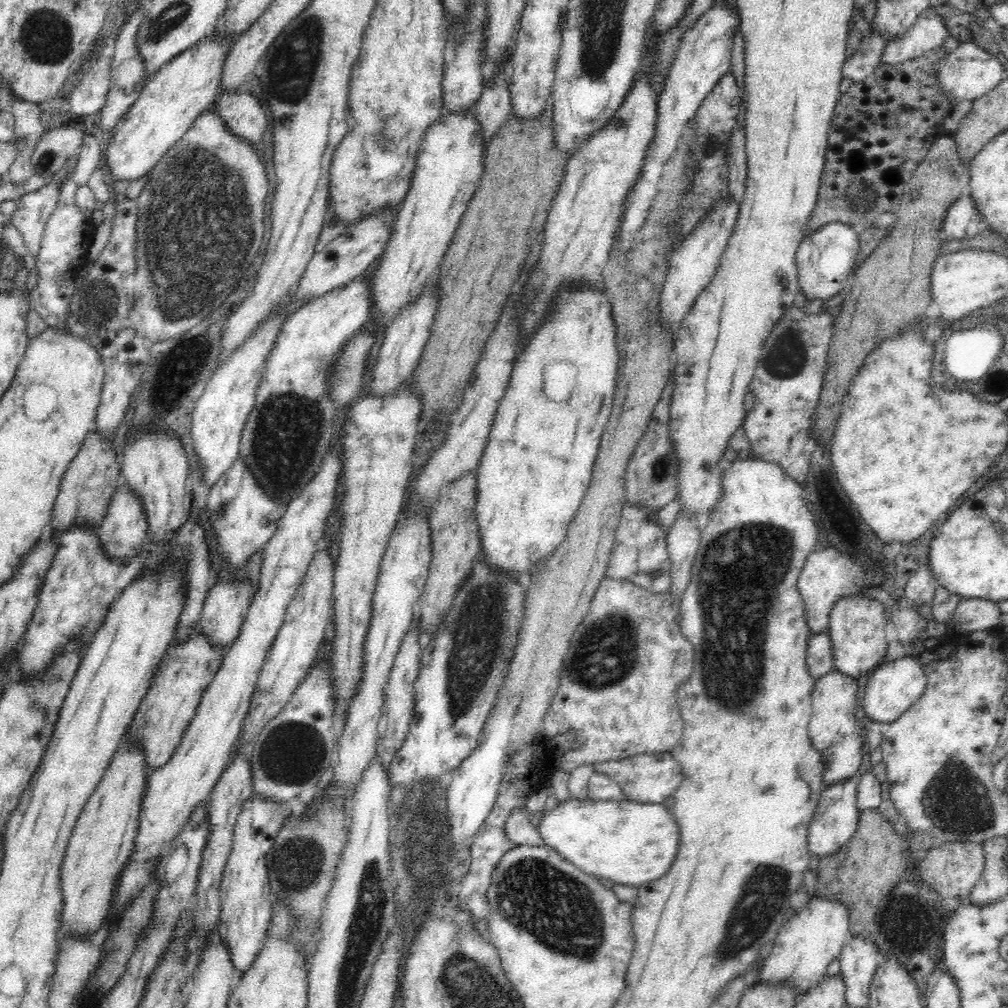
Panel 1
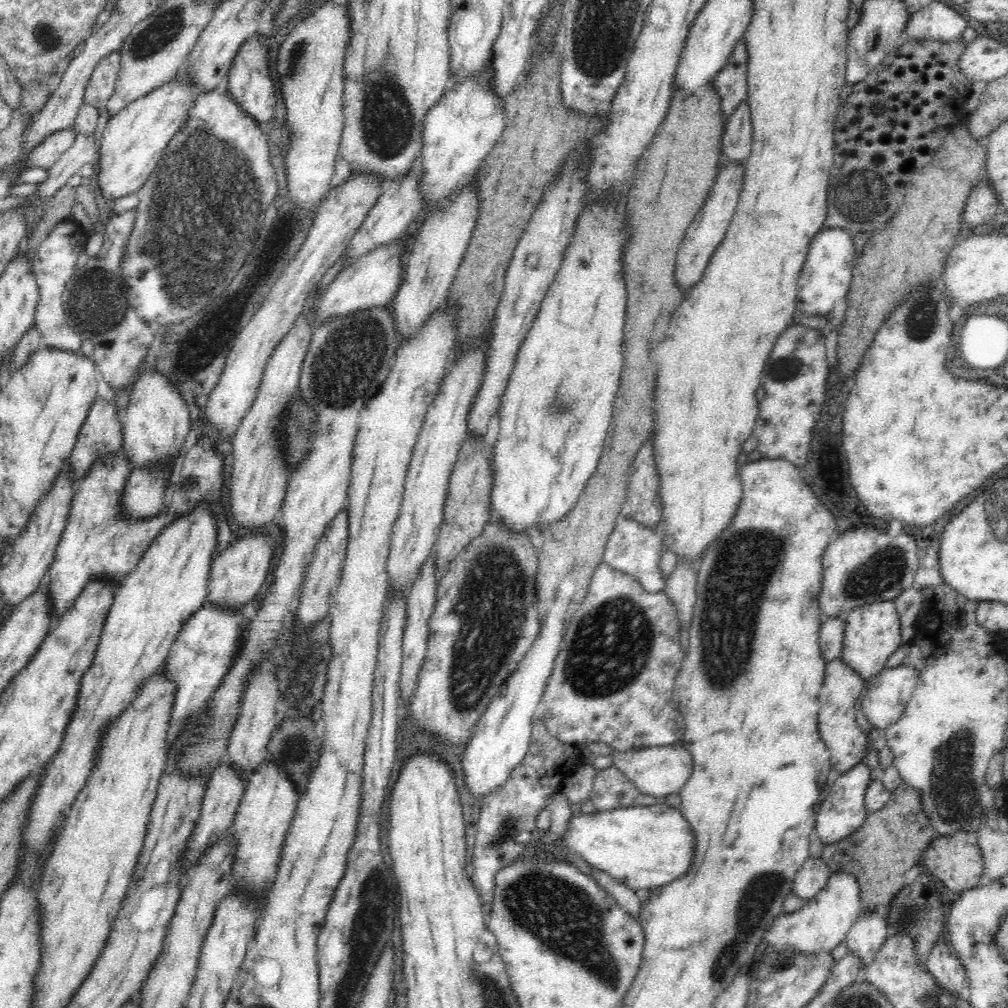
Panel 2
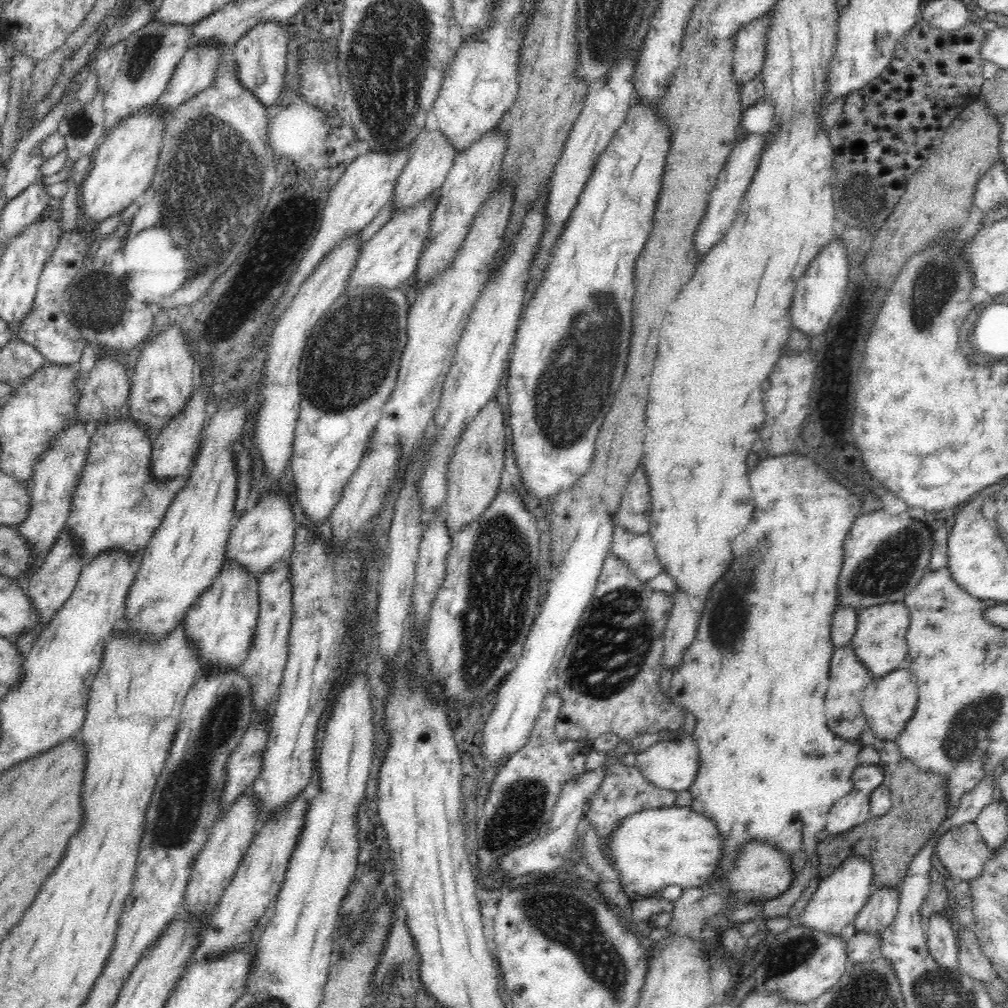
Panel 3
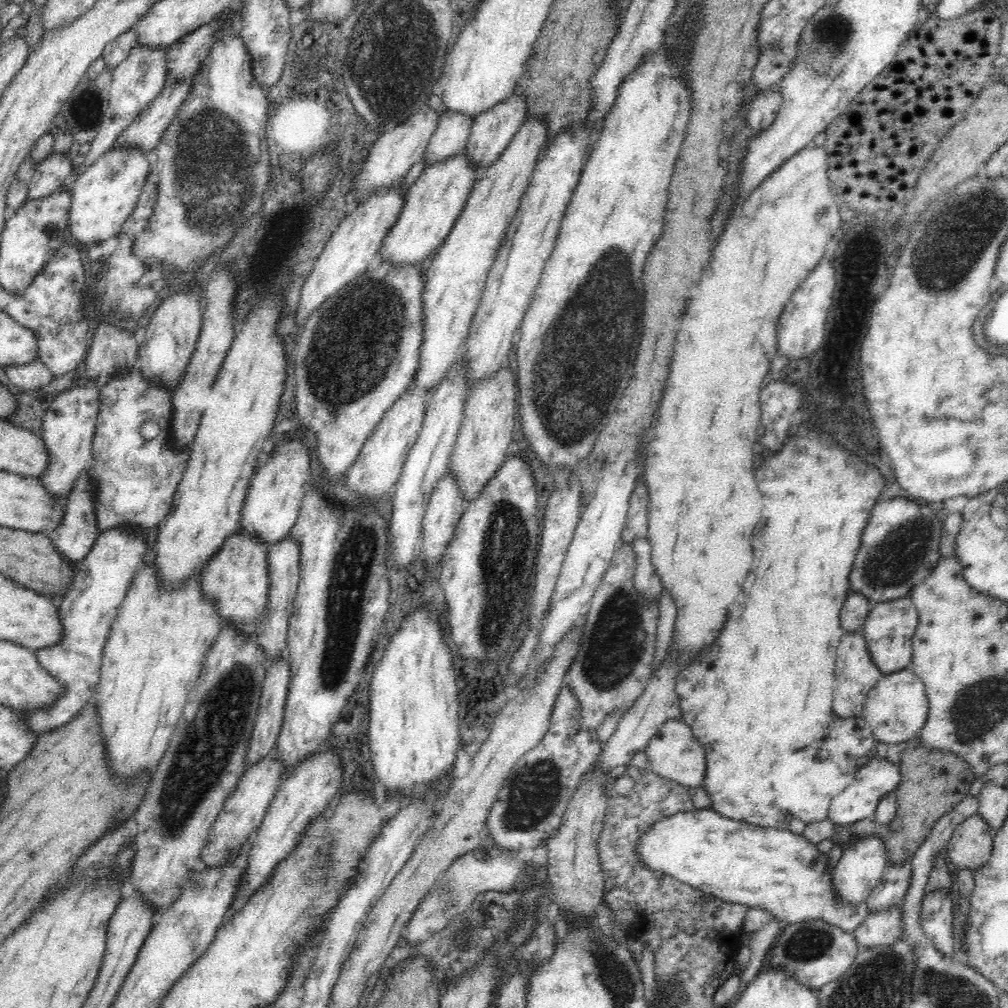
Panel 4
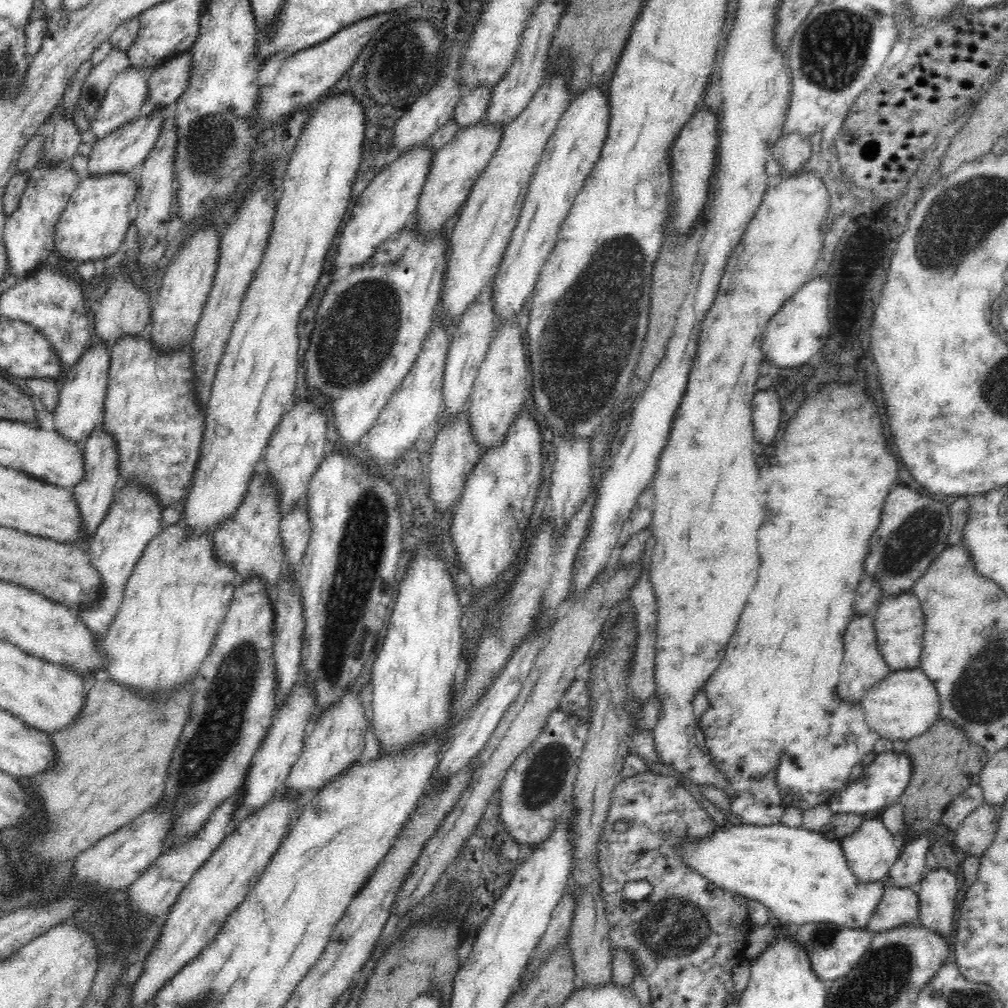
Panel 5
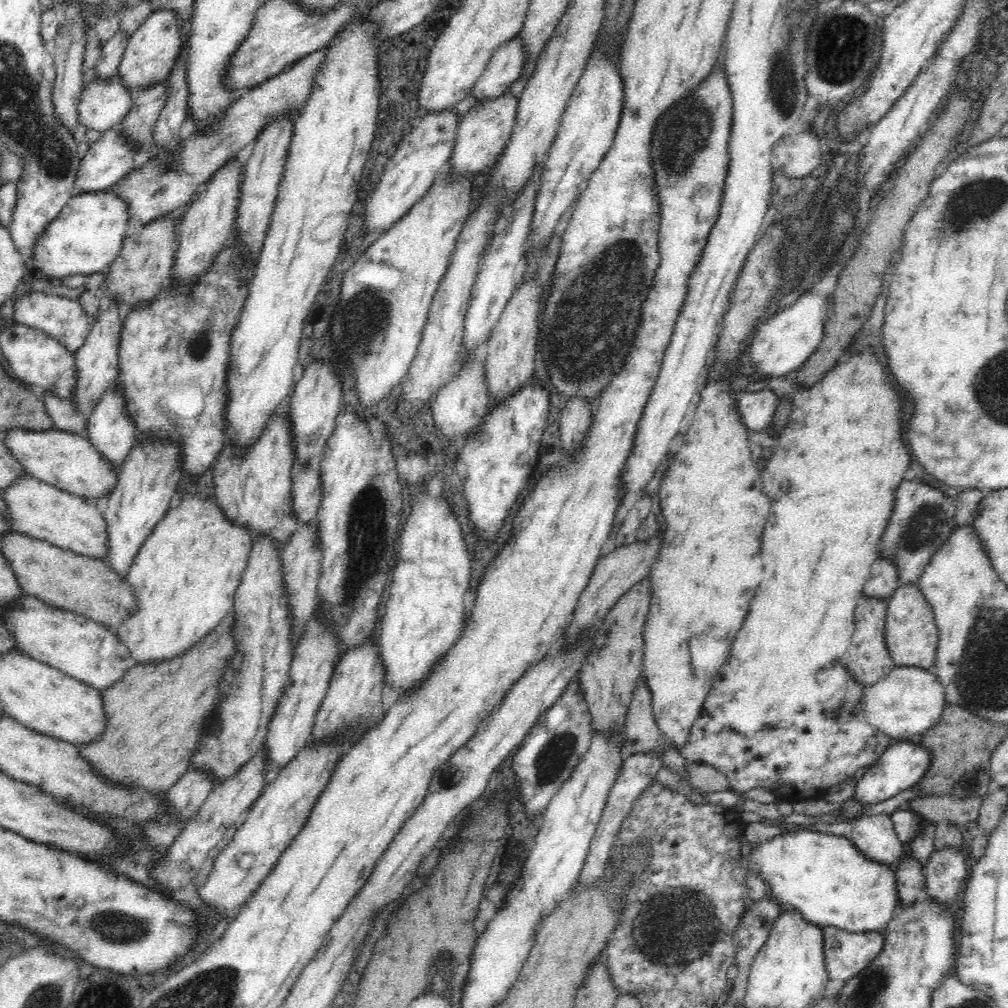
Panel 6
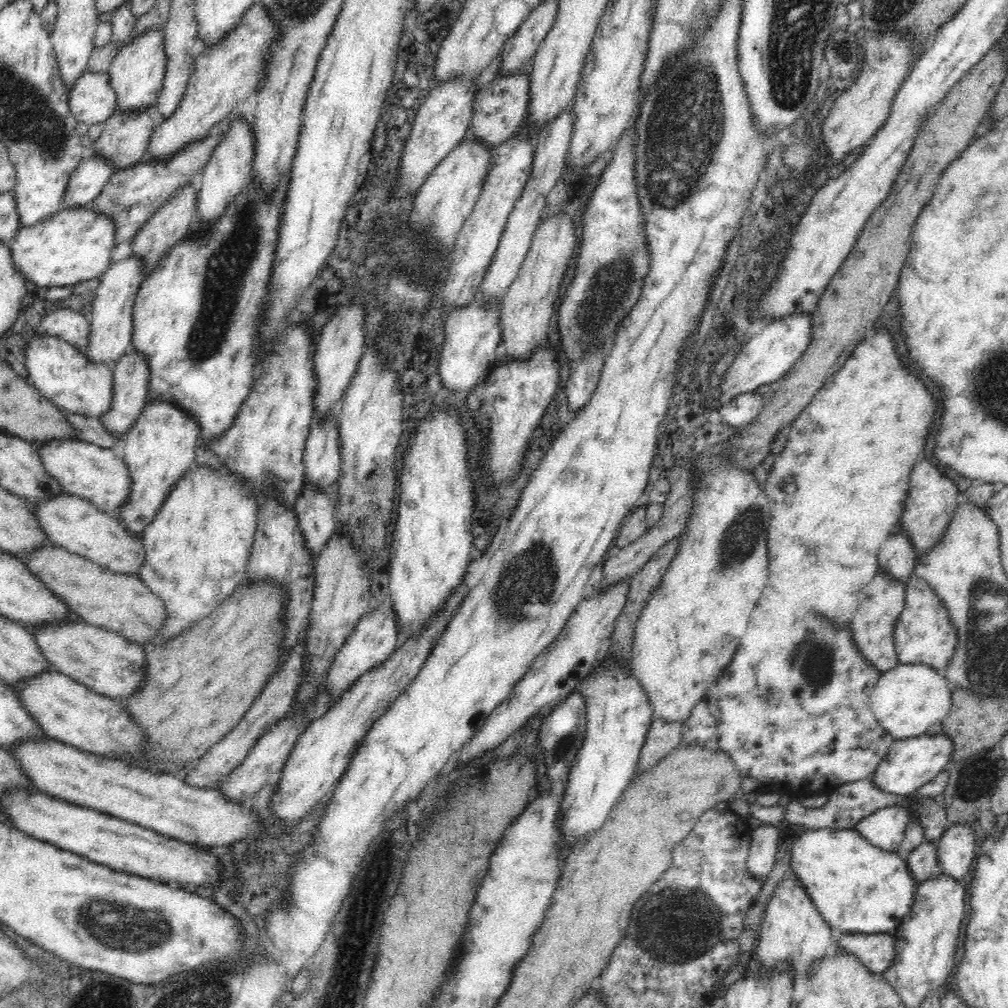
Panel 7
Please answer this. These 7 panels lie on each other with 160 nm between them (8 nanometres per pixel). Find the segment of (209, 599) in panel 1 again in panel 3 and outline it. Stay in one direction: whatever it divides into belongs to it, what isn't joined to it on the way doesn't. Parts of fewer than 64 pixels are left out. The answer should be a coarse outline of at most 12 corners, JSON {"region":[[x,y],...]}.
{"region":[[276,489],[233,521],[224,563],[258,576],[297,533]]}

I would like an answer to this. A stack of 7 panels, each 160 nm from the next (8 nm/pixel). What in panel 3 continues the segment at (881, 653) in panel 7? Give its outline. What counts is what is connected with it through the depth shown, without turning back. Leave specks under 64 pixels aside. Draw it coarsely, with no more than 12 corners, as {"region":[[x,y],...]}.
{"region":[[850,644],[831,656],[826,725],[846,741],[866,728],[862,692],[874,679]]}

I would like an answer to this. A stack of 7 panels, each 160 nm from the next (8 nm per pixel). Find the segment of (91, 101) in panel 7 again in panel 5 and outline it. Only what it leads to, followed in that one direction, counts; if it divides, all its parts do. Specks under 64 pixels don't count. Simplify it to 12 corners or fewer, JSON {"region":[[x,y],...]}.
{"region":[[131,64],[107,88],[89,121],[98,139],[136,118],[150,70]]}

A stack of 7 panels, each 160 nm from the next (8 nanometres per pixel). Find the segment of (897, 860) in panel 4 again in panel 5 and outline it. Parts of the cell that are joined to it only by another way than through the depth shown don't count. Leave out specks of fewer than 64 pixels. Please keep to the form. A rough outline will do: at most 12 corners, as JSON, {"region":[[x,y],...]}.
{"region":[[948,720],[906,740],[901,838],[930,834],[990,756]]}

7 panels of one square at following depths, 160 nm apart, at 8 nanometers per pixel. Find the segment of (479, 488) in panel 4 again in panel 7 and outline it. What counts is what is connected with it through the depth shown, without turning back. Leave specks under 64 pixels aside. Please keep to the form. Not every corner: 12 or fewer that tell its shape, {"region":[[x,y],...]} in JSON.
{"region":[[562,212],[540,222],[500,302],[500,353],[546,343],[578,244]]}

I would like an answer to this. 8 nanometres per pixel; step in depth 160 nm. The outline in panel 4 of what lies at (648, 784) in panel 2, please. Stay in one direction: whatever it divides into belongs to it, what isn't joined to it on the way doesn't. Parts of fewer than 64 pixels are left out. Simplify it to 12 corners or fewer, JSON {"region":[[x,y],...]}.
{"region":[[682,717],[646,745],[646,768],[684,787],[702,785],[704,749]]}

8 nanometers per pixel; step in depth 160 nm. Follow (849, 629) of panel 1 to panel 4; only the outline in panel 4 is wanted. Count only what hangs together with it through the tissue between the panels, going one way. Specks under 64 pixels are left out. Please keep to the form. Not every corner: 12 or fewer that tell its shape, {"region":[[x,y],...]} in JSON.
{"region":[[910,596],[875,603],[861,629],[883,675],[906,669],[918,611]]}

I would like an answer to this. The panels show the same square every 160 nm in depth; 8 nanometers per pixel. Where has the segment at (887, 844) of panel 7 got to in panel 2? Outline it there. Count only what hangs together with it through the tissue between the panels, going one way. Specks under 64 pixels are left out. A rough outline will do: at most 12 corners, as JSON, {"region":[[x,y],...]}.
{"region":[[831,873],[805,906],[776,917],[778,956],[831,954],[863,913],[856,877]]}

